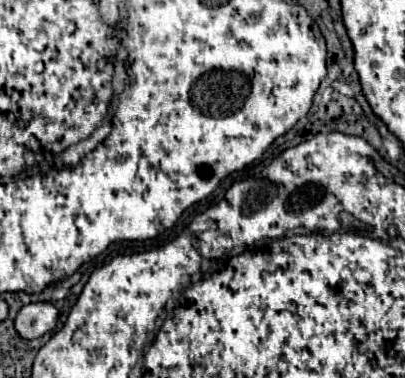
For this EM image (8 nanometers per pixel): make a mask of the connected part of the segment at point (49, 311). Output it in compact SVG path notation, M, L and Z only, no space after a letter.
M35 302L27 304L19 310L15 318L15 330L21 338L33 340L43 336L45 332L51 332L57 324L57 308L51 306L49 302Z

